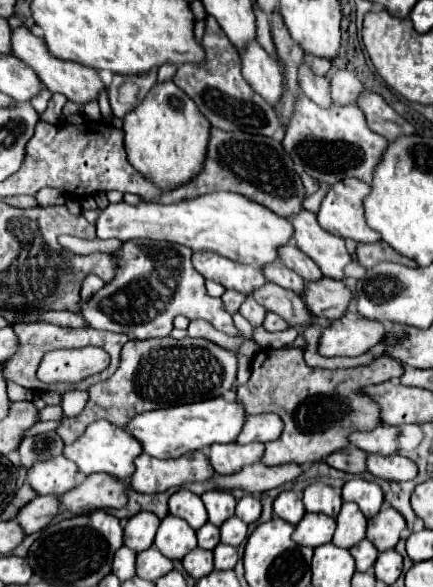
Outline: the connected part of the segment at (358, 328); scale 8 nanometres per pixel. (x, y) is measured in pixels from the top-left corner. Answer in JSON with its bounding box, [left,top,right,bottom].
[317,315,385,357]

